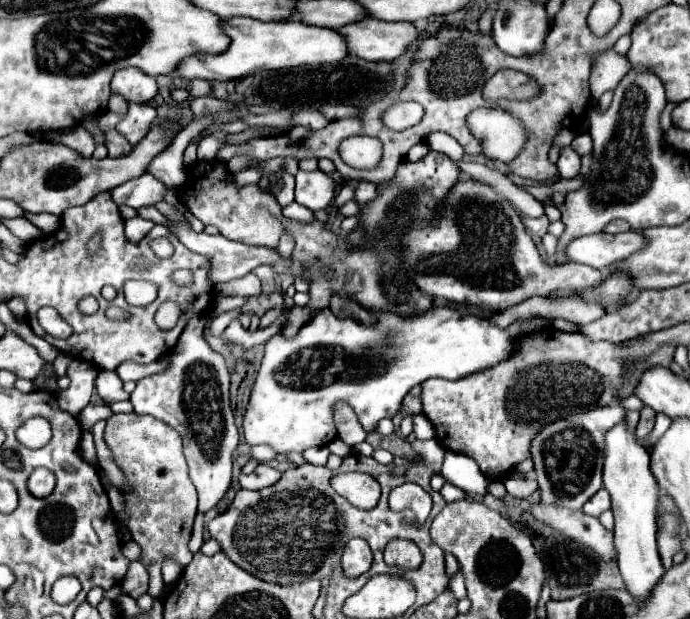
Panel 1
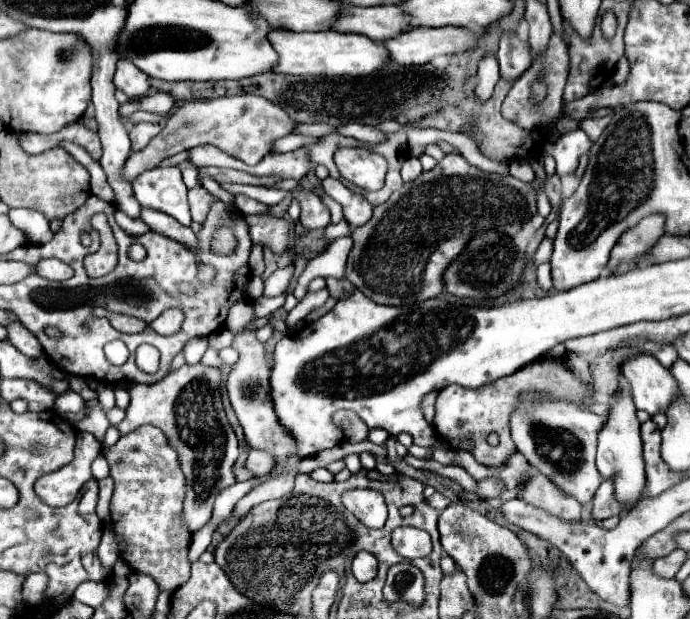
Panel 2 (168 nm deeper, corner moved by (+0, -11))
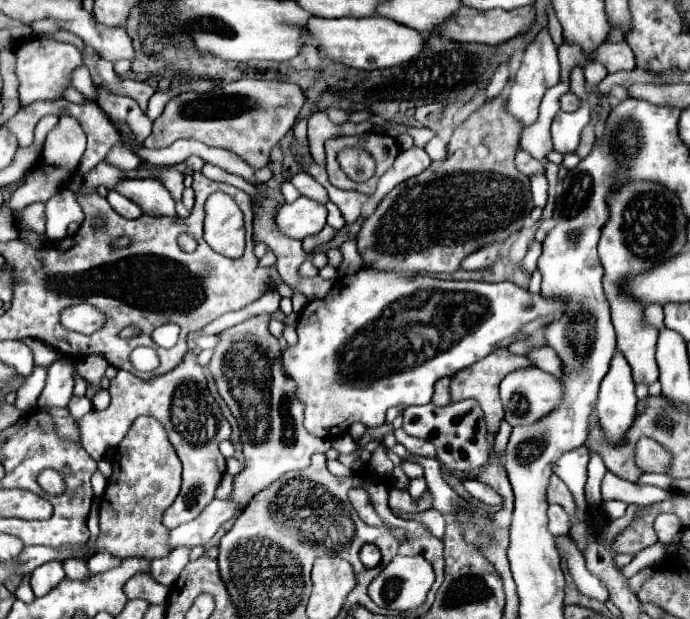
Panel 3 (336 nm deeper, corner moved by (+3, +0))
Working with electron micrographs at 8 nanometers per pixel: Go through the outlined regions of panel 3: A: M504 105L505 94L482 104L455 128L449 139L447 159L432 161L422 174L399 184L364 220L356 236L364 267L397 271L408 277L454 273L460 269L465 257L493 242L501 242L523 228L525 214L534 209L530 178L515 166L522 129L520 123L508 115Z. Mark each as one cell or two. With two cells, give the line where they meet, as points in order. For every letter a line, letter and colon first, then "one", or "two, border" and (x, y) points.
A: one

